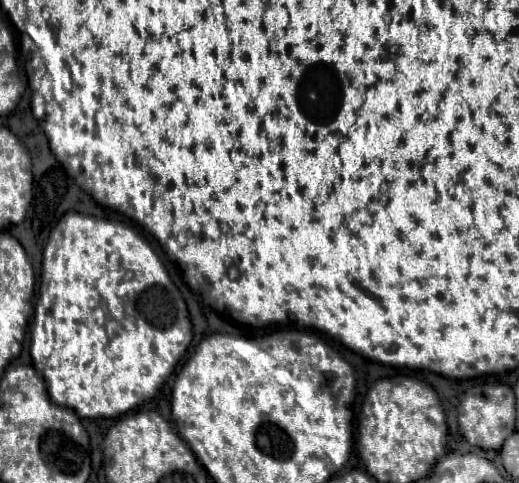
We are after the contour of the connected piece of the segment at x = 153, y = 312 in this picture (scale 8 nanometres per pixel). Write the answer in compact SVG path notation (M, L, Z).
M80 212L64 214L50 232L35 308L30 349L33 365L42 372L52 402L72 408L82 418L116 418L150 400L192 342L186 302L149 242L122 222Z

